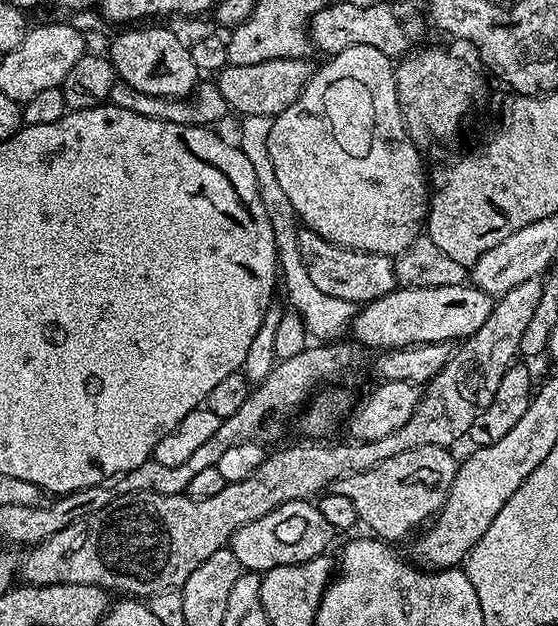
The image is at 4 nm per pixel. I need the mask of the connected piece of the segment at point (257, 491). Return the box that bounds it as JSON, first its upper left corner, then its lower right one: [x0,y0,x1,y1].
[20,277,542,600]

